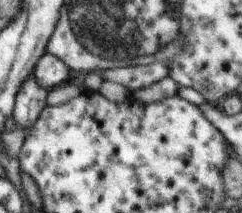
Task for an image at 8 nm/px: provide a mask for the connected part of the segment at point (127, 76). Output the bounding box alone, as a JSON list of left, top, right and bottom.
[93,62,168,92]

